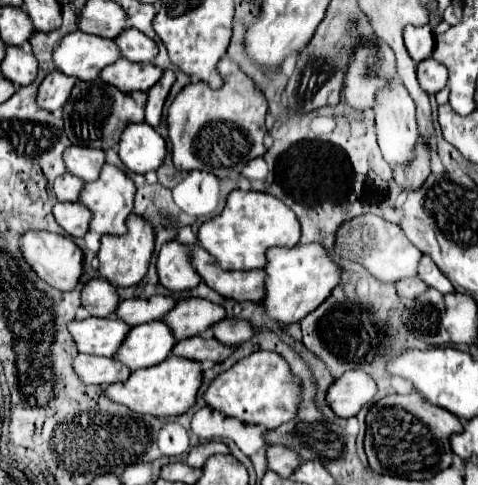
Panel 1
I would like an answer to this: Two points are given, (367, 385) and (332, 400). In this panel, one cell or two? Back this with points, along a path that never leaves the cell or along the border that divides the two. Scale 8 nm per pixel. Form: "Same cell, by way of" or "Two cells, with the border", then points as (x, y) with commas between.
Same cell, by way of (348, 396)

